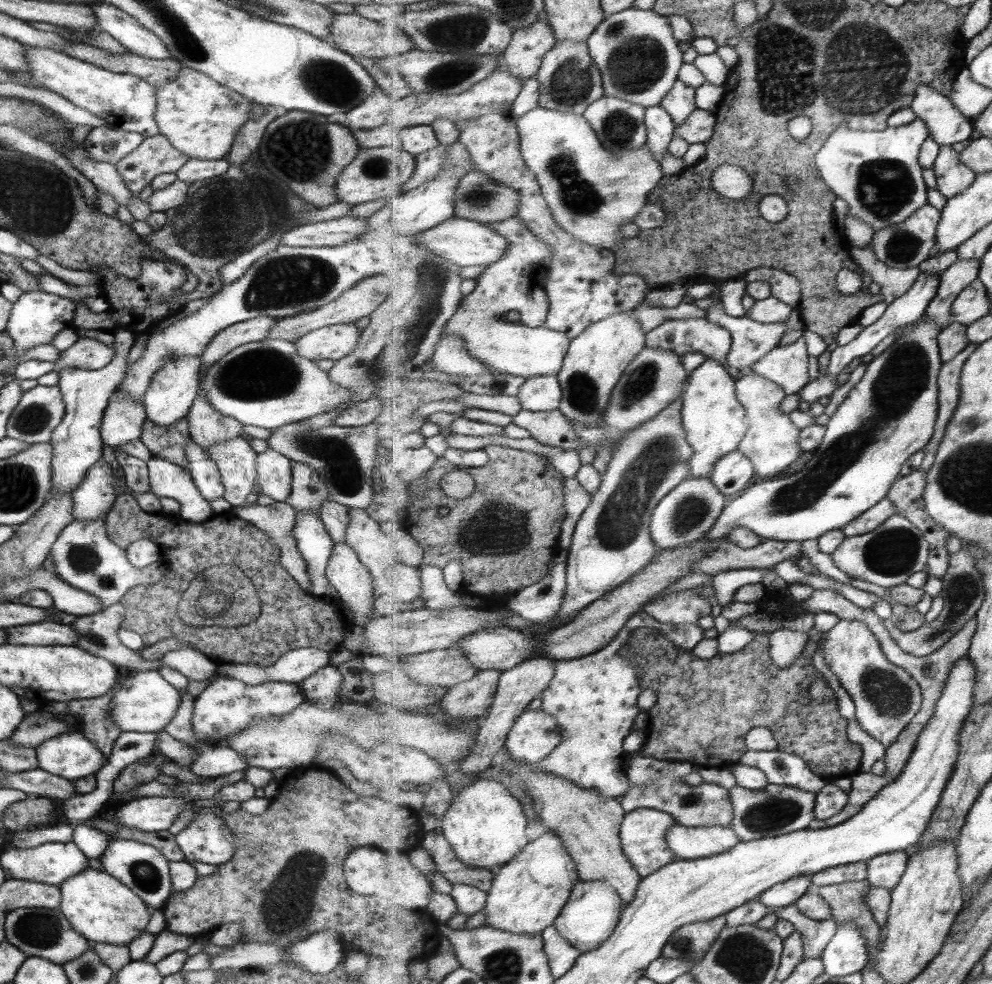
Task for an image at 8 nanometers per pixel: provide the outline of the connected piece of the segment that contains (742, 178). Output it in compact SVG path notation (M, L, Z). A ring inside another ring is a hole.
M729 166L727 171L716 173L712 178L715 190L732 202L743 200L753 192L753 184L742 169Z

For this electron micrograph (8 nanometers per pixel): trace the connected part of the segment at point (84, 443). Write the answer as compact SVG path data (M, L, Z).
M118 327L113 332L113 358L99 370L85 370L75 367L61 367L56 373L57 386L64 404L61 422L50 434L49 444L52 446L51 486L48 498L57 493L72 492L86 472L101 459L99 425L102 410L116 391L117 385L125 377L126 358L134 343L135 334Z

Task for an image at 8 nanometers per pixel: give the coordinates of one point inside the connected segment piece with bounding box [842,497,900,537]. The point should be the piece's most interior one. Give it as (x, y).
(874, 518)

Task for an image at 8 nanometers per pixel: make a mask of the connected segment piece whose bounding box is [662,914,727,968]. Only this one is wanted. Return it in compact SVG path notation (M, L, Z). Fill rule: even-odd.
M722 914L711 920L681 927L666 944L662 956L691 961L692 968L696 967L722 934L726 924L727 914Z

